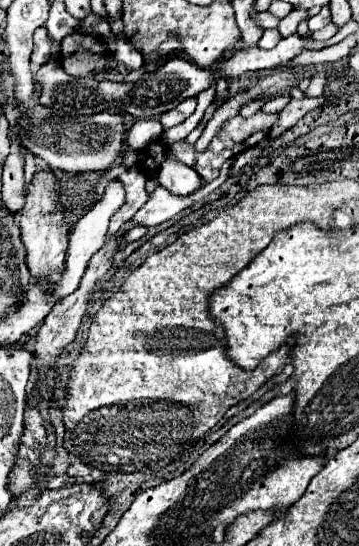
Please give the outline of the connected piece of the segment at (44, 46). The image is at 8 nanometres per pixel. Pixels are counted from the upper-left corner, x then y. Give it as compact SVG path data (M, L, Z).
M38 28L34 32L34 50L32 50L32 62L36 66L40 66L42 62L50 60L50 40L48 40L48 32L44 28Z

